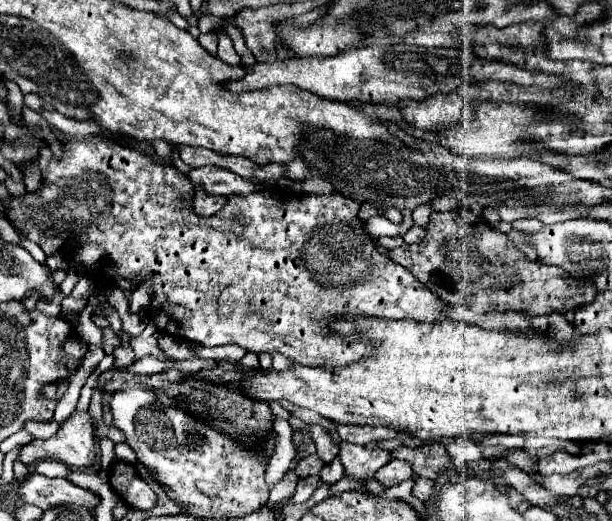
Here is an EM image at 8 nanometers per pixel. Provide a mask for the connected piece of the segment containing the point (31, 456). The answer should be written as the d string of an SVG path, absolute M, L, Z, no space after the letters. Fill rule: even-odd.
M74 412L64 424L60 424L60 430L52 438L34 440L16 456L16 460L26 466L48 458L64 462L70 468L88 468L96 462L94 428L88 412Z

